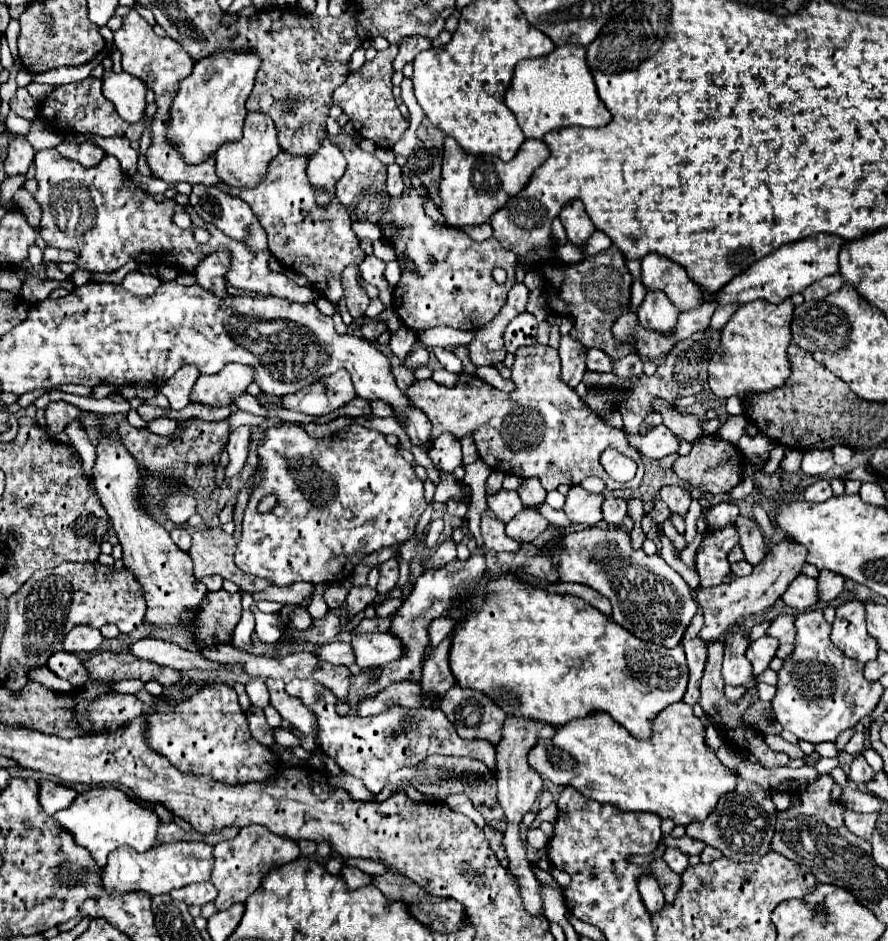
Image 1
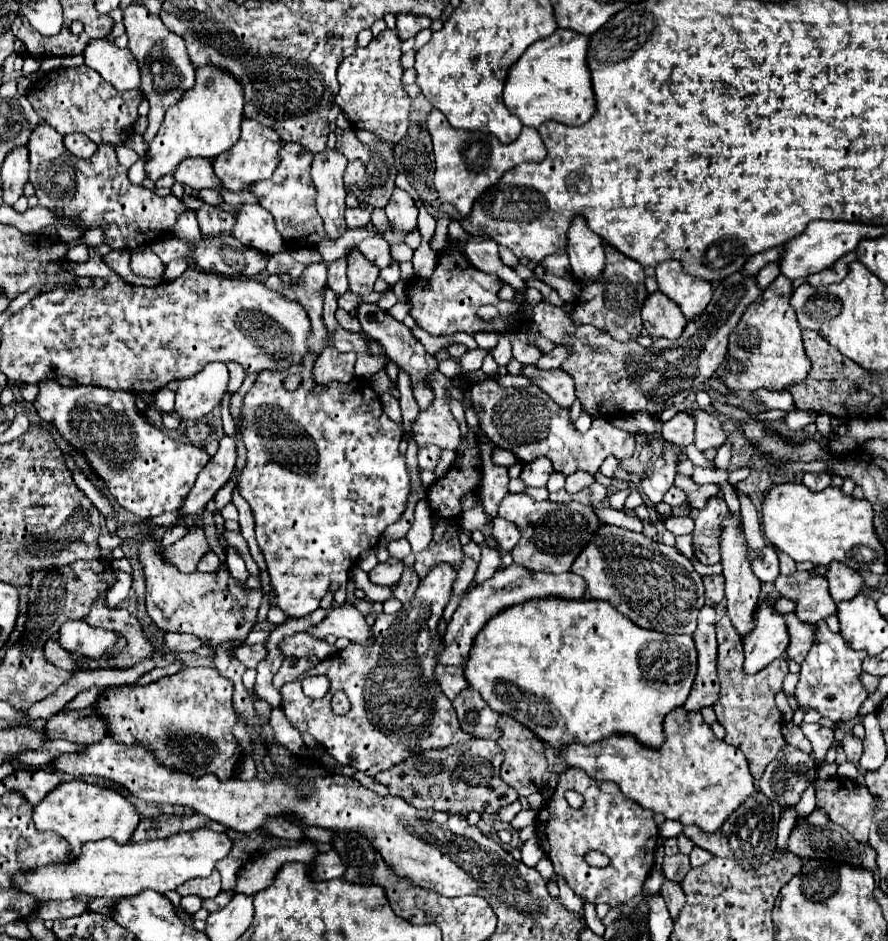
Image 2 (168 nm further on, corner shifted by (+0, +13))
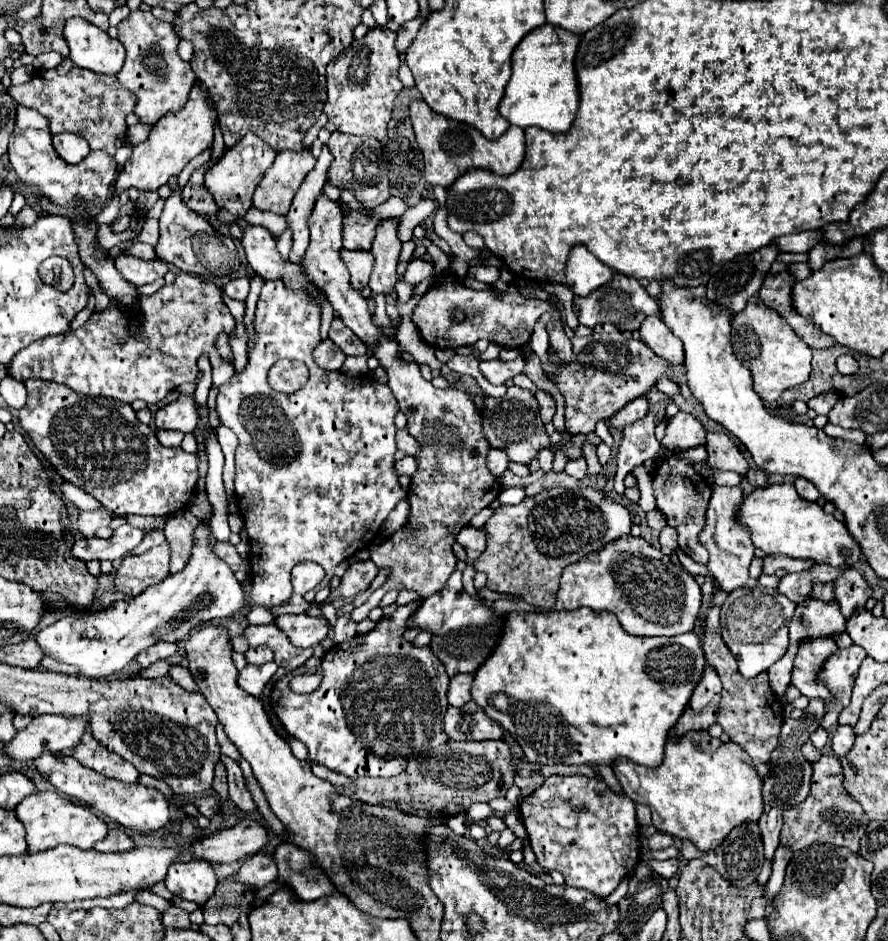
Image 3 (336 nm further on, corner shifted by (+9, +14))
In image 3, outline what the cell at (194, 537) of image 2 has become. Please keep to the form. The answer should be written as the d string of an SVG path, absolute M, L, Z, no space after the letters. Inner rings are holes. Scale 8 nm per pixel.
M168 542L150 548L140 556L126 556L114 580L116 590L128 596L138 596L144 588L162 582L170 574L170 546Z

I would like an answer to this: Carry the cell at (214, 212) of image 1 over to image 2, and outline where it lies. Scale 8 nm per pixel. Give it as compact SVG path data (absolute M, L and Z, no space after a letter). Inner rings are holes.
M243 205L233 227L233 235L245 245L263 255L275 255L285 251L285 239L275 229L273 215L261 205Z

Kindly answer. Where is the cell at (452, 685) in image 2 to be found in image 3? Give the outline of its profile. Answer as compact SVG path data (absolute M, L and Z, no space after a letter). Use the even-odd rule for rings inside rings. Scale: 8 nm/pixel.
M456 674L454 678L450 678L450 688L448 688L448 702L452 706L464 706L472 696L468 696L468 688L472 684L472 676L470 674Z

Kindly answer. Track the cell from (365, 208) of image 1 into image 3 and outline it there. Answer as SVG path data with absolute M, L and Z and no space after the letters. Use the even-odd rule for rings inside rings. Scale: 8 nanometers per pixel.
M332 132L330 140L326 144L334 156L330 168L328 168L328 182L334 184L340 190L352 190L354 196L362 202L366 210L376 208L378 204L386 202L390 198L390 182L388 172L380 168L382 158L382 144L376 138L360 138L360 136L348 136L342 132Z

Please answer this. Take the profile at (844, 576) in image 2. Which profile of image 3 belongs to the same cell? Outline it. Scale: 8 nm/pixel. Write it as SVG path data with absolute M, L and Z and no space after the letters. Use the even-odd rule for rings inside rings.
M846 568L838 574L834 584L834 598L842 608L842 614L848 618L856 606L864 606L872 596L872 588L866 584L862 574L854 568Z

